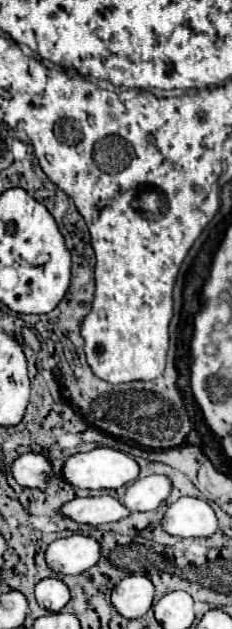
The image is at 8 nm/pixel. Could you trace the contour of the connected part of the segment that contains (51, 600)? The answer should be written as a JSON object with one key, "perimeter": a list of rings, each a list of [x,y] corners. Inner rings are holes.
{"perimeter":[[[43,579],[35,585],[35,599],[39,607],[59,613],[69,603],[71,595],[61,579]]]}

